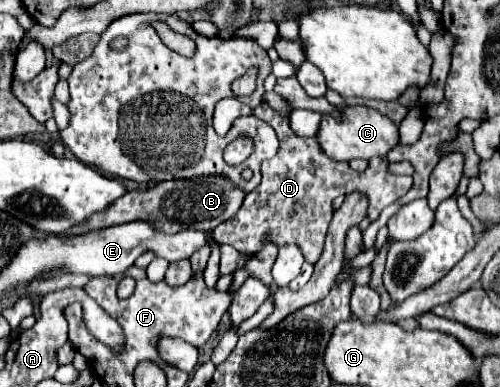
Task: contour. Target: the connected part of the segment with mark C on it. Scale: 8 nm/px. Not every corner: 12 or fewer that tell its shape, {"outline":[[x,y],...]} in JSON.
{"outline":[[365,105],[325,113],[317,131],[333,161],[399,145],[397,125]]}

